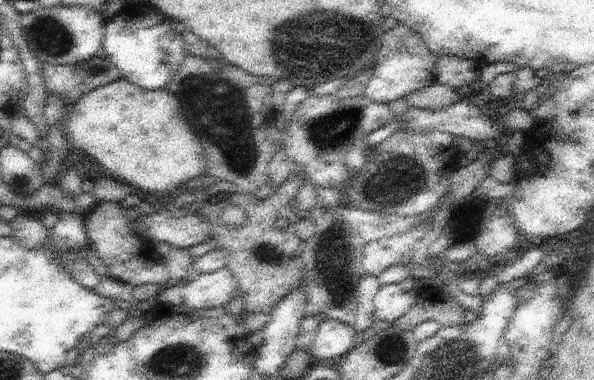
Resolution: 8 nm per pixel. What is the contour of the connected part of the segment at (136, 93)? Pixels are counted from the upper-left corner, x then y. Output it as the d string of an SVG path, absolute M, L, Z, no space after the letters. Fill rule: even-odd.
M121 78L81 96L70 106L65 124L72 152L99 162L111 177L127 182L136 189L151 193L185 190L189 180L205 175L207 170L205 150L199 144L199 138L195 136L191 124L187 122L177 98L175 95L171 96L167 89L147 90Z

